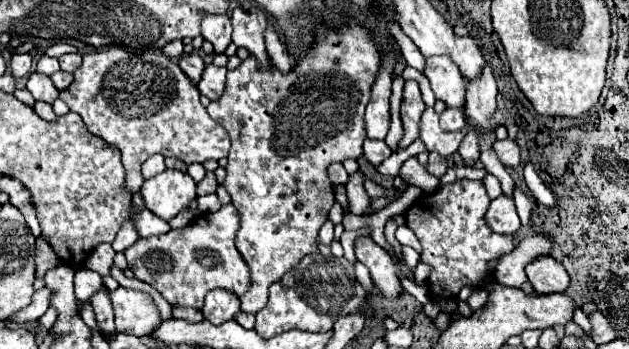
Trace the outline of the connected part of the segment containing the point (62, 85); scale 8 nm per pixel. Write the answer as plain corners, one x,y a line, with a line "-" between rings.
56,71
52,77
52,83
56,85
56,89
66,89
66,87
70,87
70,83
72,83
72,73
66,73
66,71

